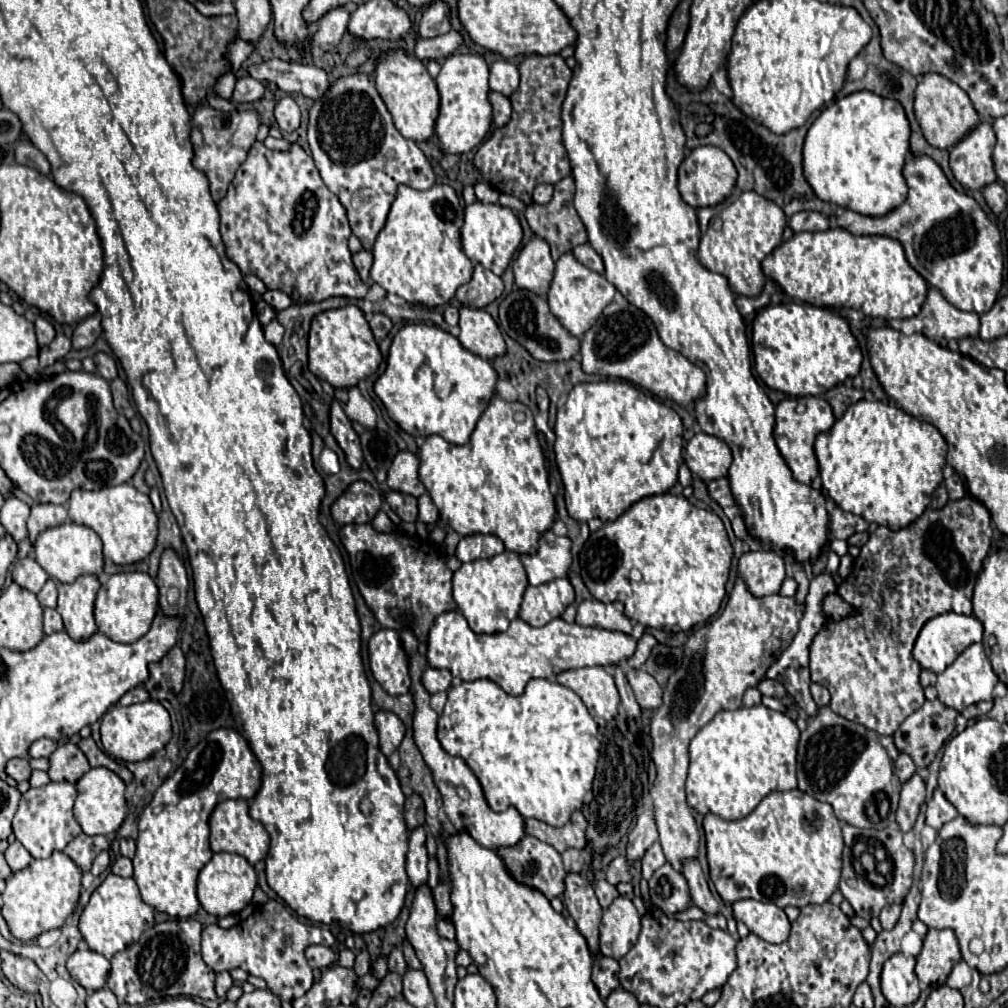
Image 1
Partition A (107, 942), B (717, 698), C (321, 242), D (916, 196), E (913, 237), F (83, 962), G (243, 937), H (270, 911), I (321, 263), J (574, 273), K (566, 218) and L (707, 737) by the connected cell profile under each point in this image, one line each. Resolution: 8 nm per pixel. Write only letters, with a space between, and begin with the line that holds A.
A
B
C I
D E
F
G H
J
K
L

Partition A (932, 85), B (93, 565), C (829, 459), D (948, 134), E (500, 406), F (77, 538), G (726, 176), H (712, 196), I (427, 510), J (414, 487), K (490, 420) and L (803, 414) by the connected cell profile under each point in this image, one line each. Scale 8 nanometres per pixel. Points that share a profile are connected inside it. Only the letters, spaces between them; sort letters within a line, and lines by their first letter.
A D
B F
C
E K
G H
I
J
L

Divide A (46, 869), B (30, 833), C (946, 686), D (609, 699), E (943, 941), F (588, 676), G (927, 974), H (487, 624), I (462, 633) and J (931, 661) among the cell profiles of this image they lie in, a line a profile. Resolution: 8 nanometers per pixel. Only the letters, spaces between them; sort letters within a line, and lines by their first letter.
A
B
C
D F
E G
H
I
J

